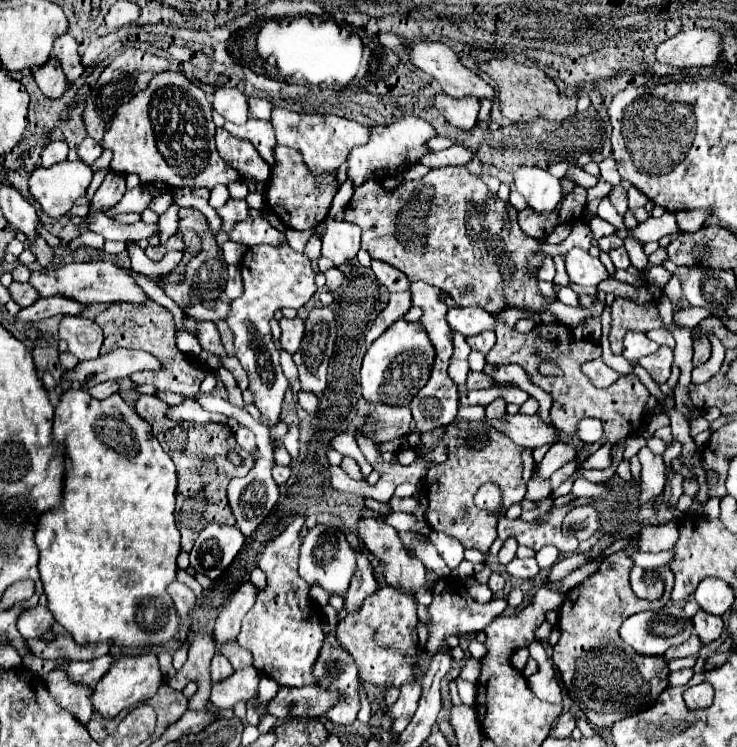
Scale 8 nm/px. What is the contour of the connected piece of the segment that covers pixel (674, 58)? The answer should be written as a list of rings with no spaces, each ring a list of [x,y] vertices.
[[[679,31],[655,49],[655,59],[679,71],[713,65],[721,53],[721,39],[713,31]]]

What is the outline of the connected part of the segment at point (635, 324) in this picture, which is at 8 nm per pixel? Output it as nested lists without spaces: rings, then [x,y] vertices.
[[[617,297],[611,305],[611,313],[613,313],[613,327],[609,333],[609,341],[611,341],[613,355],[621,355],[623,337],[627,331],[646,333],[649,329],[663,327],[659,311],[657,311],[657,303],[639,305],[639,303],[633,303],[629,299]]]

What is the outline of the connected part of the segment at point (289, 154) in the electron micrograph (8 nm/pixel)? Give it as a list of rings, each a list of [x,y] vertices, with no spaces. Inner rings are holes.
[[[283,145],[275,147],[275,167],[267,181],[265,199],[269,209],[289,227],[293,229],[313,229],[317,227],[329,213],[331,201],[337,193],[335,189],[335,173],[333,175],[311,175],[305,167],[301,153]]]

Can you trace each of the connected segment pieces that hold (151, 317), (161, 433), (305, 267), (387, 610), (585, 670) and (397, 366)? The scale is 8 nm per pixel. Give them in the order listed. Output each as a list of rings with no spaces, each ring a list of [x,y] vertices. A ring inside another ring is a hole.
[[[147,301],[145,305],[113,303],[109,309],[99,313],[95,321],[101,325],[101,329],[105,333],[105,341],[100,349],[101,355],[105,355],[113,349],[119,349],[119,347],[129,347],[129,349],[149,351],[151,355],[155,355],[161,361],[161,365],[163,365],[161,371],[133,373],[131,375],[133,383],[138,385],[153,384],[157,391],[173,391],[173,393],[181,393],[192,398],[199,393],[201,381],[211,373],[211,369],[207,365],[203,365],[203,363],[199,365],[195,359],[189,359],[191,355],[177,349],[173,315],[171,315],[171,311],[157,305],[155,301]]]
[[[139,395],[139,401],[135,403],[135,411],[153,425],[153,435],[157,437],[161,447],[167,449],[169,457],[177,467],[179,485],[177,485],[175,521],[183,537],[183,543],[181,543],[183,549],[187,547],[189,551],[189,547],[197,539],[197,533],[213,521],[221,525],[235,525],[235,517],[227,505],[225,489],[233,477],[241,477],[249,471],[249,467],[253,467],[253,459],[243,447],[237,445],[233,429],[223,423],[199,425],[199,423],[171,421],[165,415],[165,409],[161,409],[161,399],[155,395]],[[229,451],[235,451],[243,459],[243,463],[233,465],[227,457]]]
[[[255,245],[249,247],[243,257],[241,277],[243,295],[229,301],[231,309],[227,315],[227,325],[235,335],[235,357],[241,361],[243,369],[249,375],[249,389],[255,393],[255,405],[263,413],[265,425],[271,425],[279,421],[283,395],[289,383],[279,365],[279,351],[273,343],[269,321],[277,311],[285,307],[299,309],[313,297],[313,293],[317,291],[315,273],[311,261],[305,255],[293,251],[289,245]]]
[[[385,585],[377,593],[369,595],[357,611],[347,613],[347,617],[339,621],[337,639],[359,663],[362,681],[385,688],[403,687],[405,683],[413,683],[419,673],[417,665],[407,661],[407,657],[417,657],[419,653],[417,623],[419,617],[415,601],[399,589]]]
[[[623,551],[613,553],[601,561],[595,575],[571,589],[559,607],[557,627],[561,639],[553,647],[553,663],[561,673],[569,697],[599,729],[611,727],[641,707],[651,707],[667,687],[669,669],[663,657],[643,657],[619,637],[619,625],[625,617],[647,609],[661,609],[665,605],[663,599],[645,601],[635,597],[629,585],[631,567],[631,557],[623,555]]]
[[[403,319],[395,321],[381,337],[369,345],[363,367],[361,367],[361,393],[369,403],[385,403],[393,407],[409,405],[411,399],[423,389],[429,381],[433,367],[433,345],[421,323],[405,323]]]

